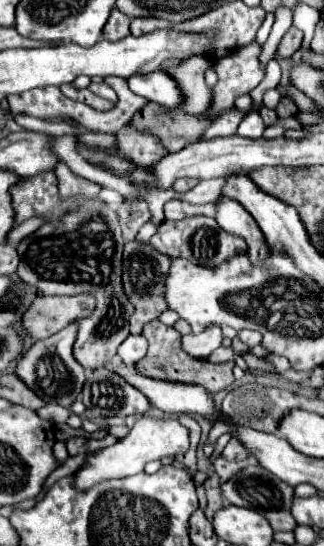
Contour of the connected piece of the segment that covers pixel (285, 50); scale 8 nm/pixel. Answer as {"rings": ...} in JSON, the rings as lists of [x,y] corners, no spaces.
{"rings":[[[291,27],[291,29],[283,35],[277,53],[279,53],[281,57],[289,57],[289,55],[293,55],[293,53],[299,49],[301,39],[303,39],[303,33],[301,33],[297,27]]]}

